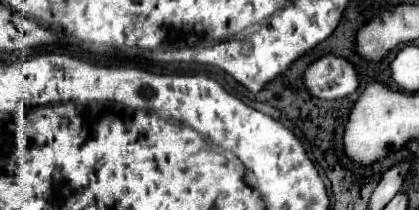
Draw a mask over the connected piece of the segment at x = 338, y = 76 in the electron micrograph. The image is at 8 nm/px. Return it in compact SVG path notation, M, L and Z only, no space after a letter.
M325 55L305 71L303 83L319 99L341 99L357 91L359 75L357 67L345 57Z

